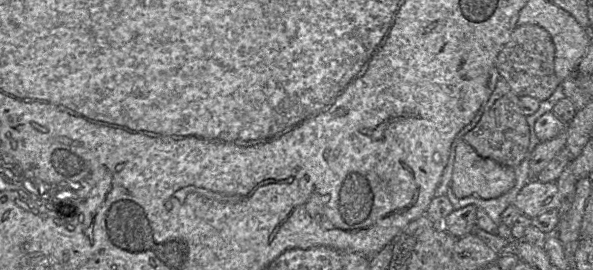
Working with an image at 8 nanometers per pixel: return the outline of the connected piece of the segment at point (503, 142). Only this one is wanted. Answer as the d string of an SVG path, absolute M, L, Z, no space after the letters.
M502 77L498 79L496 87L485 104L483 114L476 126L462 137L462 141L471 145L479 156L494 160L507 166L519 165L529 154L530 129L517 102L519 97L512 91L509 84Z

